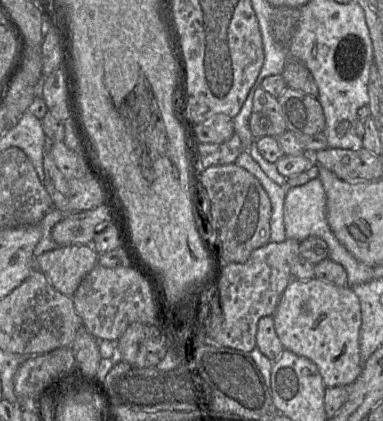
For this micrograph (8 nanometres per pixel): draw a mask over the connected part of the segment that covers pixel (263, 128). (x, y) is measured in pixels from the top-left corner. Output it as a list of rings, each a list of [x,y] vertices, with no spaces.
[[[259,87],[254,95],[249,126],[253,138],[278,137],[287,131],[286,121],[278,99]]]

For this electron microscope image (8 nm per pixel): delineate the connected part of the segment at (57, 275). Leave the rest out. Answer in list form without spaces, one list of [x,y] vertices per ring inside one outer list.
[[[91,244],[60,245],[38,256],[36,268],[57,291],[73,296],[84,277],[98,263],[98,256]]]

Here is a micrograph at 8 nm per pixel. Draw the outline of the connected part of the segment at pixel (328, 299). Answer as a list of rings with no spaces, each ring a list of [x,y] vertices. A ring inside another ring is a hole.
[[[316,278],[293,279],[284,290],[273,314],[274,327],[284,349],[312,360],[326,388],[350,387],[360,375],[359,332],[361,306],[352,288]]]

